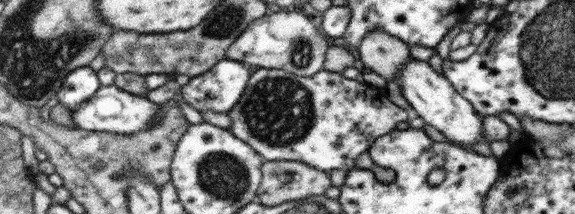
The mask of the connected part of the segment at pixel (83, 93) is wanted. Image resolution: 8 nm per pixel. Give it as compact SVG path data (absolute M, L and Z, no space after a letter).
M90 66L72 71L60 86L59 91L55 93L58 103L64 104L70 112L76 111L80 105L88 102L88 99L91 99L100 88L101 82L98 82L98 77Z

